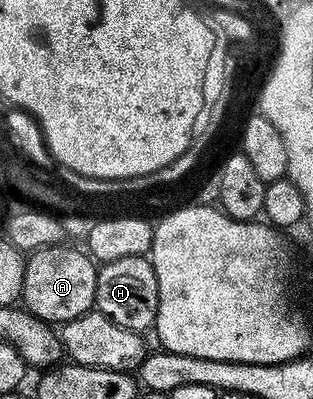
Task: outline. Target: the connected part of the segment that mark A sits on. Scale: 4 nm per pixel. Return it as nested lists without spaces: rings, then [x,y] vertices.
[[[58,243],[51,248],[38,248],[24,261],[23,307],[48,326],[62,326],[91,312],[96,302],[97,261],[87,251],[64,247]]]

